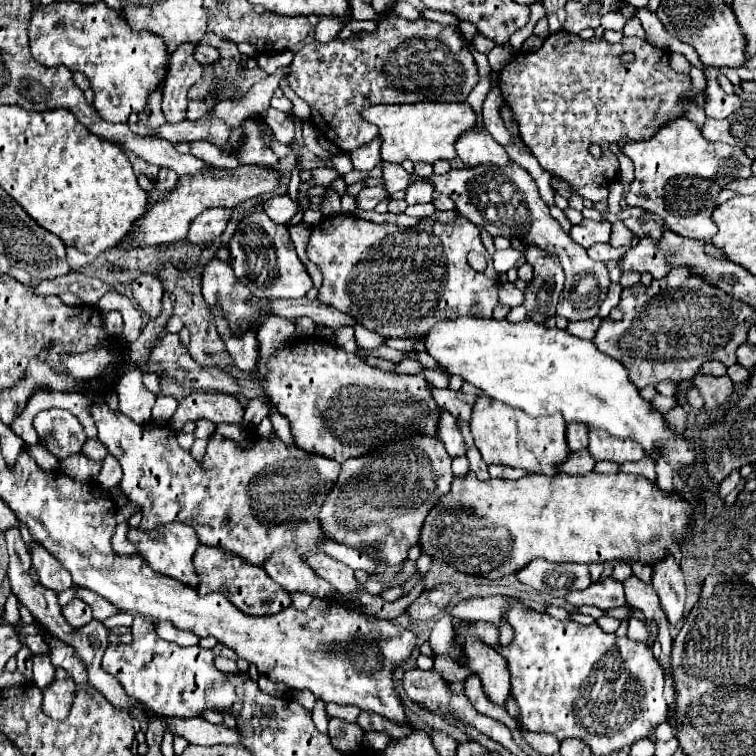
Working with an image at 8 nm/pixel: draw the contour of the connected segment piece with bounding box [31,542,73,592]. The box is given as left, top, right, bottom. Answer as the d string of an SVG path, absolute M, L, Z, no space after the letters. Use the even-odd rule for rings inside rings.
M37 542L31 544L31 558L33 558L33 570L39 576L39 582L55 592L67 590L73 586L71 574L67 574L67 570L63 570L63 566L57 562L57 558L51 558L51 554L47 550L43 550L43 546L39 546Z

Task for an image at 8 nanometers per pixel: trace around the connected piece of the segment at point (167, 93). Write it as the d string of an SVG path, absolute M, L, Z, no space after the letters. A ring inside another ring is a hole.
M183 44L169 60L169 72L163 88L163 114L167 122L185 120L187 90L201 78L203 66L193 58L195 44Z

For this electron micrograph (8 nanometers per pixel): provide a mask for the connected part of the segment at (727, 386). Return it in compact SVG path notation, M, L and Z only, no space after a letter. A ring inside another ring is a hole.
M697 374L691 378L693 386L701 392L707 410L719 408L719 404L727 404L733 394L733 382L729 376L705 376Z

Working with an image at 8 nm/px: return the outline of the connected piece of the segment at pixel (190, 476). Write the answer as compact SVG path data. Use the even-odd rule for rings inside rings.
M91 404L89 412L99 430L97 438L107 446L109 454L113 454L123 468L123 494L141 506L143 520L139 530L147 532L157 524L181 522L195 528L201 544L223 548L257 566L261 566L273 550L283 546L299 548L303 552L321 550L319 540L325 540L325 534L315 518L327 490L333 488L339 476L341 466L337 462L309 454L297 446L285 446L277 436L273 436L273 440L261 440L255 432L251 432L253 436L249 448L241 448L237 442L221 434L213 434L209 438L203 464L197 464L195 458L177 444L177 434L171 426L155 426L151 422L135 424L125 414L113 412L107 404Z

